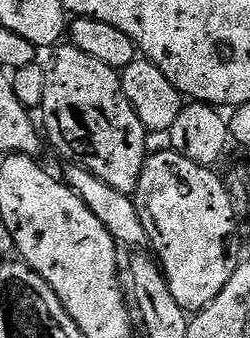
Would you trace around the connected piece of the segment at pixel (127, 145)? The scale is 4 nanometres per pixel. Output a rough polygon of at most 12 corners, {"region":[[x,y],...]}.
{"region":[[57,47],[39,111],[69,165],[135,193],[150,133],[120,72]]}

